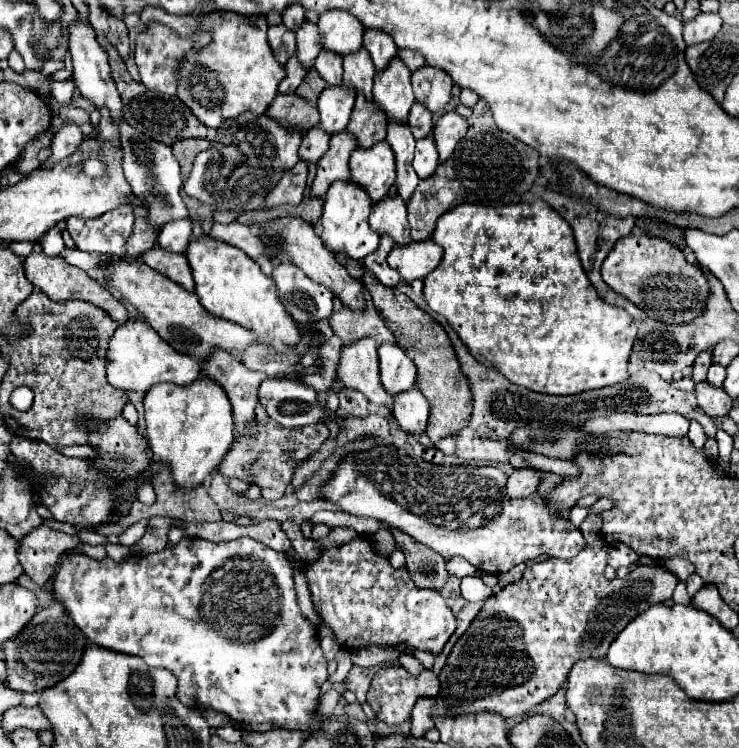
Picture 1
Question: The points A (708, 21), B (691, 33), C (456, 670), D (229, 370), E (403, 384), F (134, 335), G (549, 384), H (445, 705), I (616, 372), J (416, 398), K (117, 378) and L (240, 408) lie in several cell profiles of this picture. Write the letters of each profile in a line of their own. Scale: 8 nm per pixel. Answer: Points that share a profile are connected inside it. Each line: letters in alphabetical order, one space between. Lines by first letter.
A B
C H
D L
E
F K
G I
J

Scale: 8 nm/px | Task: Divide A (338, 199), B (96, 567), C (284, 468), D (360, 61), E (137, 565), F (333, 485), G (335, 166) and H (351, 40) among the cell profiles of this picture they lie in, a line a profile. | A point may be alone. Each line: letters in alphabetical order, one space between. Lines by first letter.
A
B E
C
D
F
G
H

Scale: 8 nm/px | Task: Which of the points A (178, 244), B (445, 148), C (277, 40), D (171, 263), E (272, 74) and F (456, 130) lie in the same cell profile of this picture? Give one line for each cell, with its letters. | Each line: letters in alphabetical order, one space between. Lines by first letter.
A
B F
C
D
E

